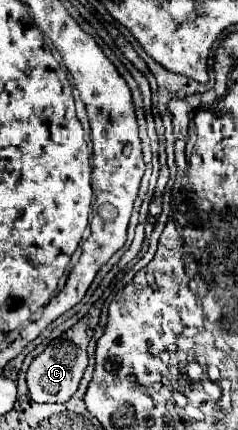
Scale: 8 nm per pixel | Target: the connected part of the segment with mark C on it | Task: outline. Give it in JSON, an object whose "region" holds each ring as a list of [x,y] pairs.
{"region":[[[99,299],[93,303],[89,313],[77,321],[69,331],[65,331],[59,339],[51,341],[43,353],[39,353],[27,371],[27,387],[29,387],[29,397],[35,403],[67,403],[71,395],[77,391],[79,381],[83,377],[83,371],[87,367],[87,343],[91,341],[95,327],[99,323],[99,313],[101,313],[103,301]]]}

